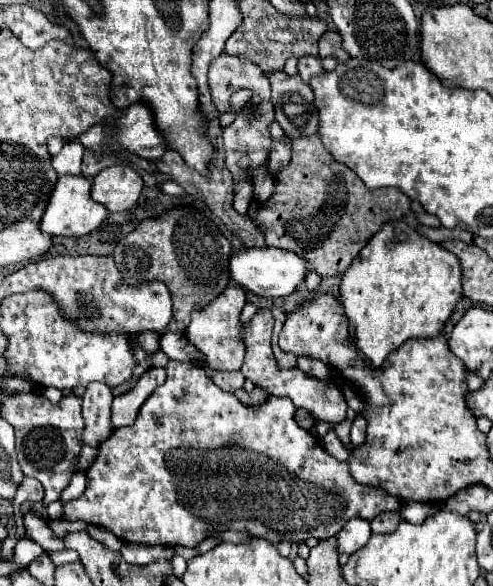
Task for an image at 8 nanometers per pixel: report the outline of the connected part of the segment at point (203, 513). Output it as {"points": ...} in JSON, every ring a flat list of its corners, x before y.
{"points":[[169,361,165,369,167,369,167,381,165,381,165,385,161,385,161,389,155,389,151,393,149,401,145,401,145,405,139,409,135,423,131,427,113,429,113,433,99,445,99,453,97,453,95,461,91,463,91,467,87,469,87,489,85,489,85,493,79,499,63,505,65,507,63,519,67,519,67,521,81,519,85,523,105,527,107,531,115,533,125,543,163,545,163,547,173,547,173,545,195,547,195,545,199,545,205,539,207,531,247,531,247,533,251,533,255,537,263,537,263,539,271,541,273,545,277,545,279,541,301,543,301,541,307,541,309,537,329,539,329,537,337,535,341,531,341,527,349,519,353,519,353,517,363,517,363,519,369,519,371,521,381,511,399,511,401,501,397,497,385,493,379,487,357,483,351,477,347,463,337,461,335,457,331,457,323,449,323,445,317,441,317,437,313,437,309,431,301,429,295,423,295,411,297,411,297,407,293,405,293,401,289,401,289,397,269,397,263,405,247,407,233,393,227,393,227,391,219,389,211,381,211,377,207,375,207,371,201,369,199,365,191,363,191,361,185,361,185,363,181,363,181,361]]}

